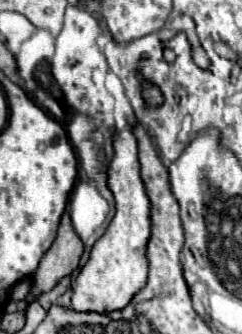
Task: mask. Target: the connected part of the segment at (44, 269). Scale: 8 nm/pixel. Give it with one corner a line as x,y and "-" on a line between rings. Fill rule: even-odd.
65,211
51,249
43,255
37,271
33,273
35,285
33,285
31,293
27,295
27,301
31,303
41,293
51,291
59,279
63,279
73,269
77,269
83,249
85,249
83,241
77,237
77,233
73,233
73,225
69,221
69,211

